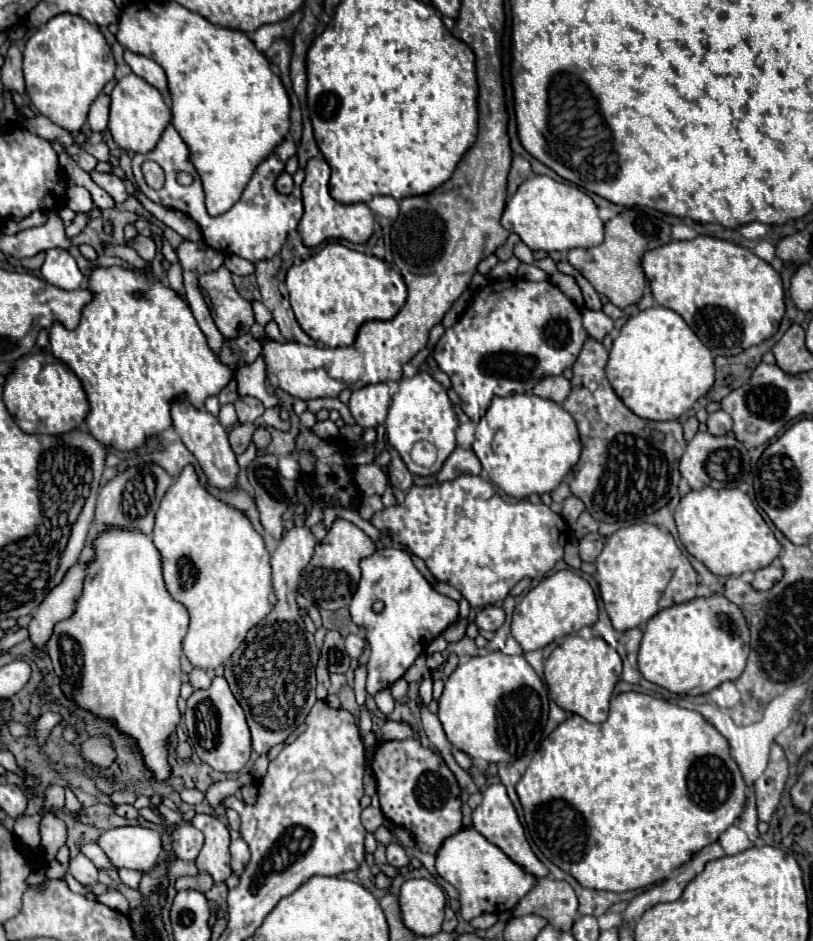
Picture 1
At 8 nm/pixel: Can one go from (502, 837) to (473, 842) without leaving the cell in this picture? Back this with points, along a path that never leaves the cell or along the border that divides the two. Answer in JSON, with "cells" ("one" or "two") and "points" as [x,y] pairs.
{"cells":"two","points":[[473,828],[481,833],[487,841],[499,847],[513,863],[525,869],[527,873],[530,873],[537,879]]}

